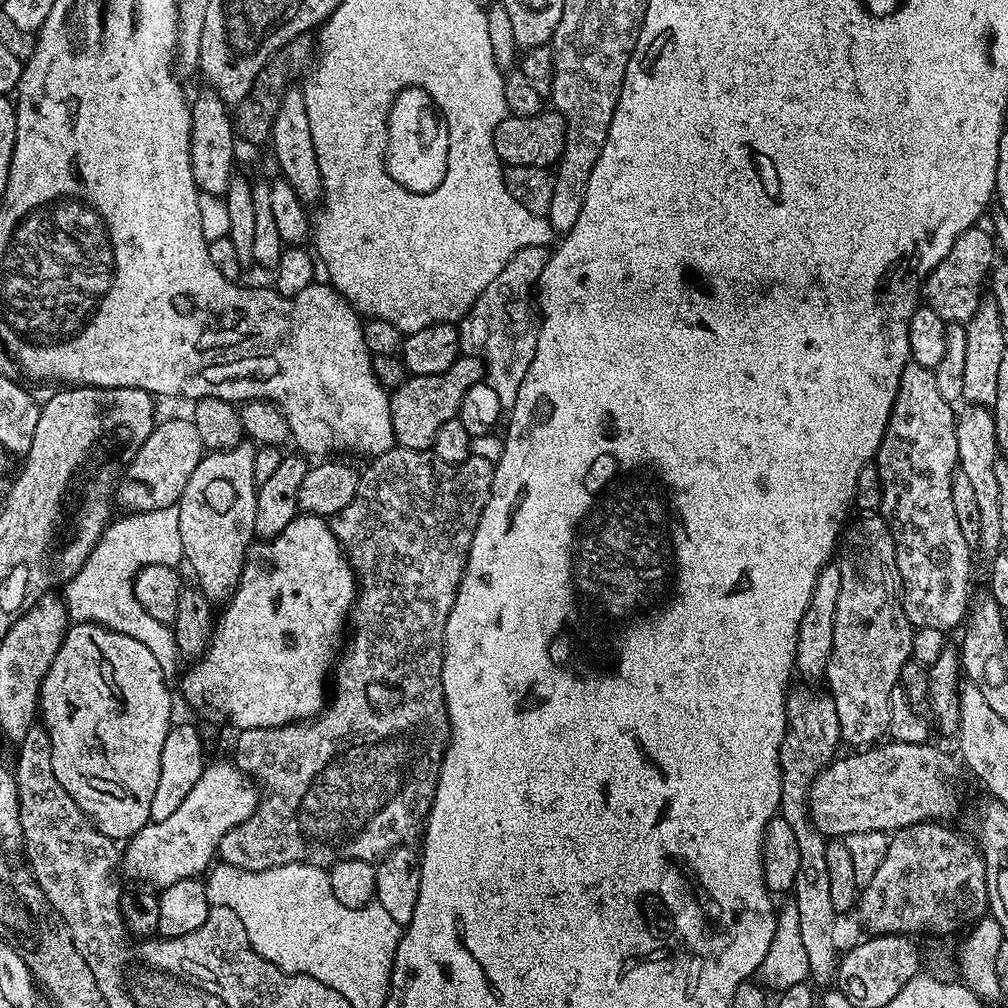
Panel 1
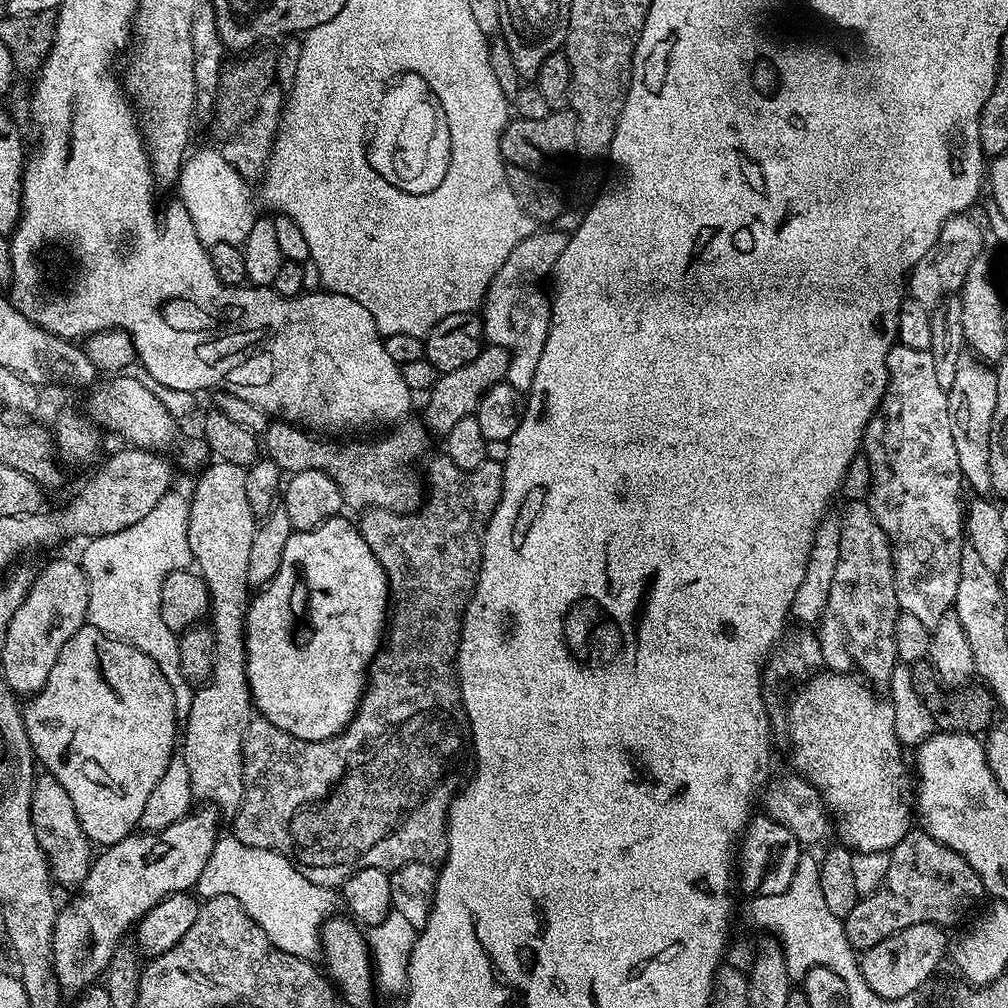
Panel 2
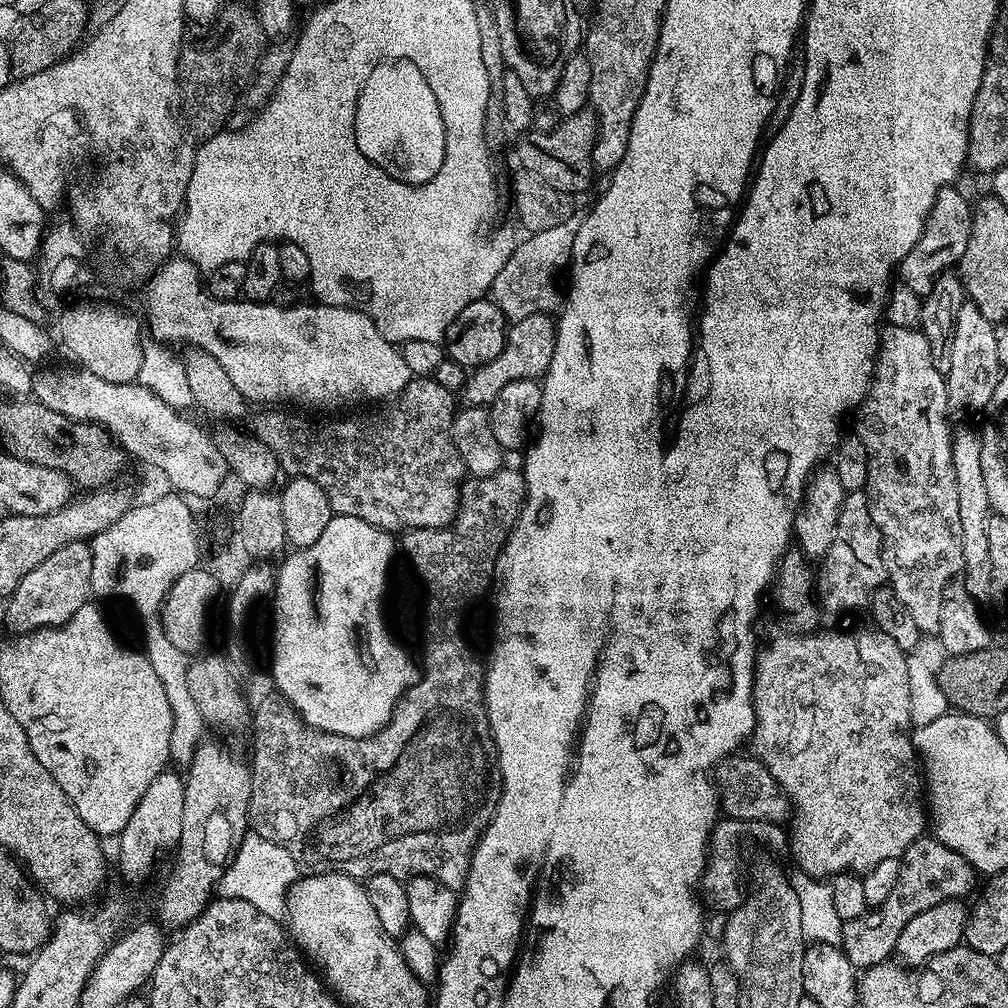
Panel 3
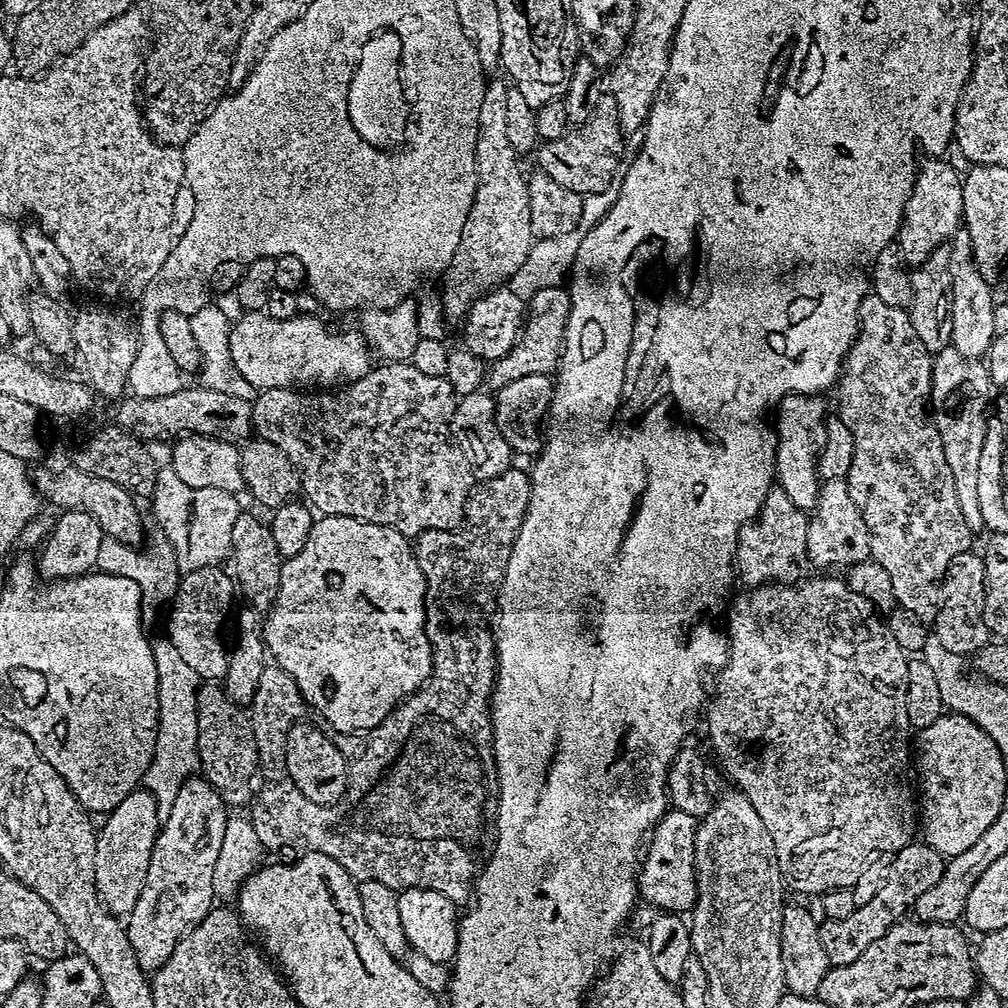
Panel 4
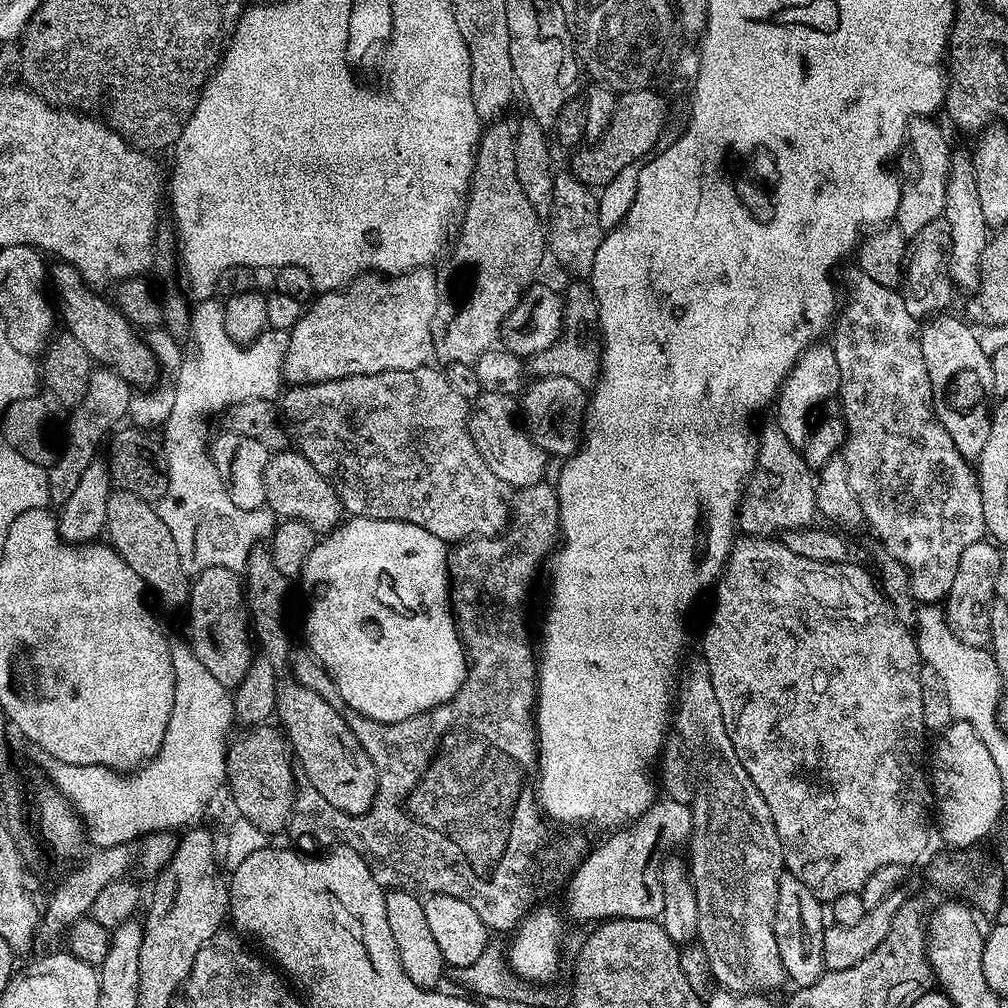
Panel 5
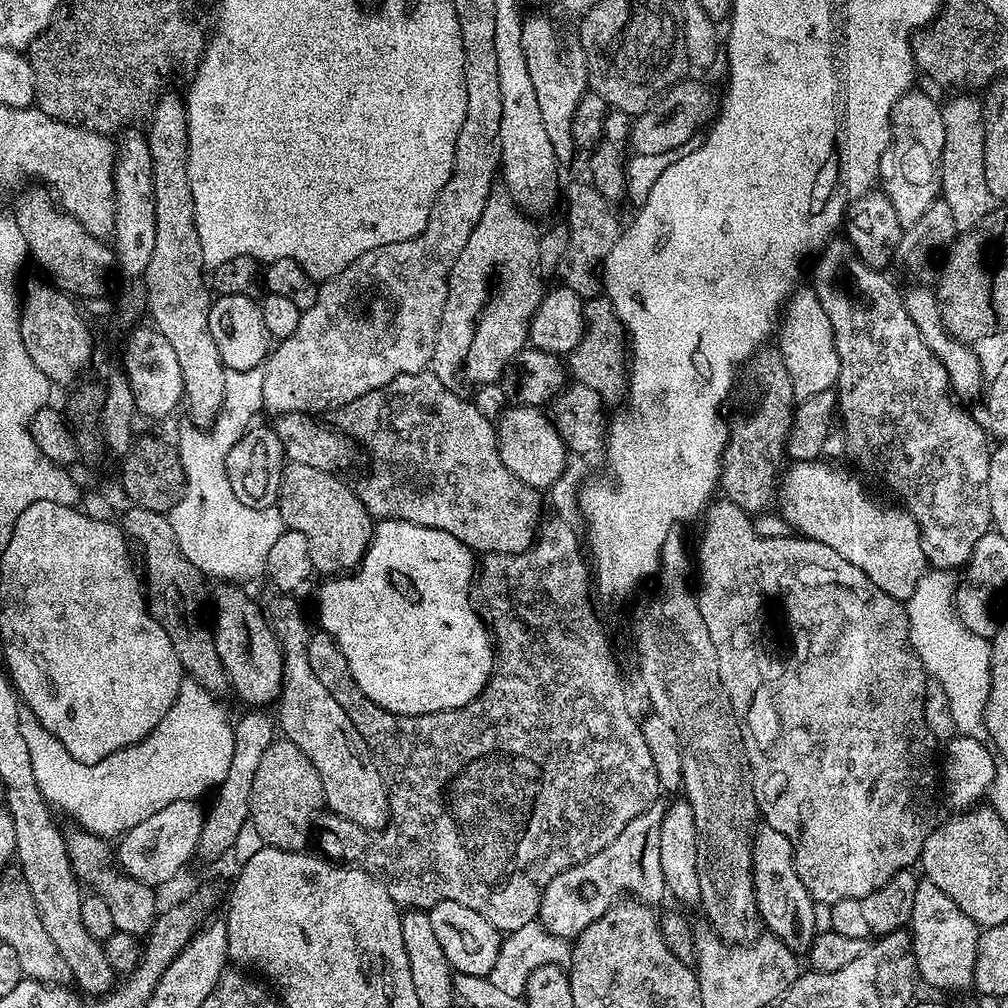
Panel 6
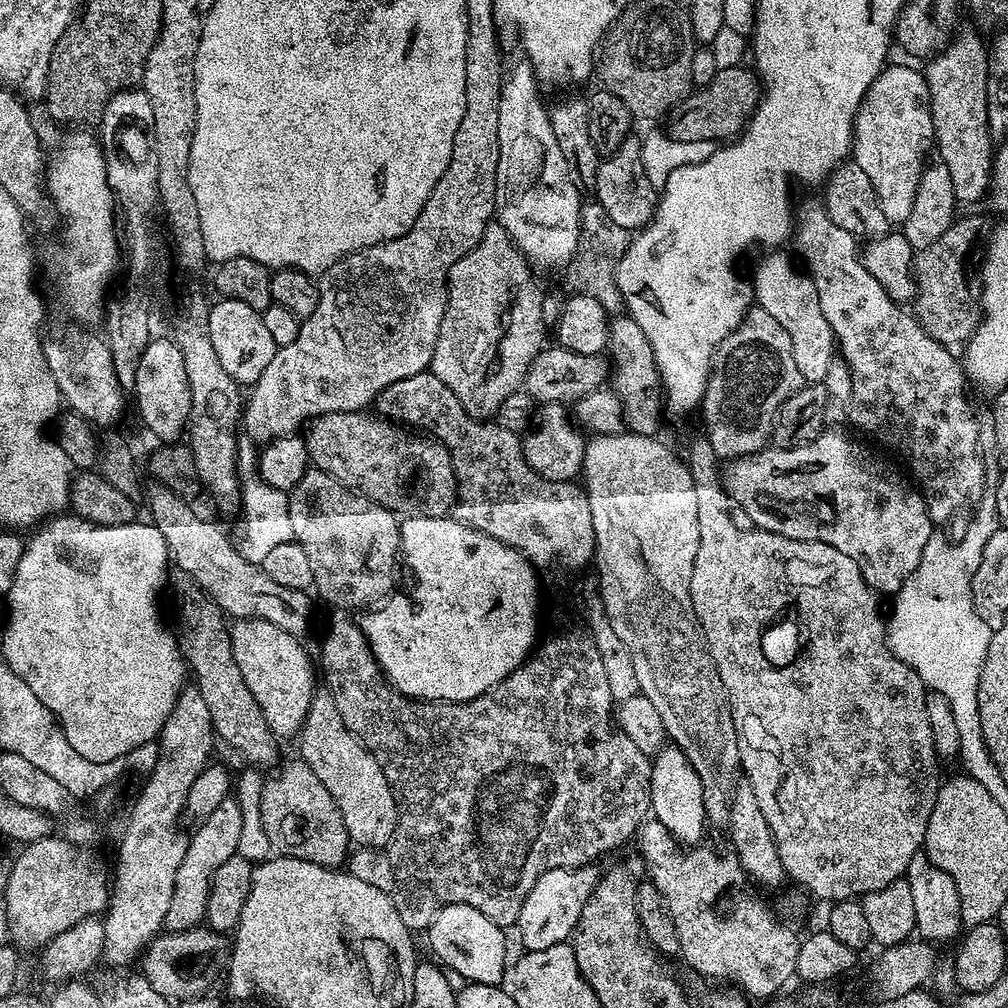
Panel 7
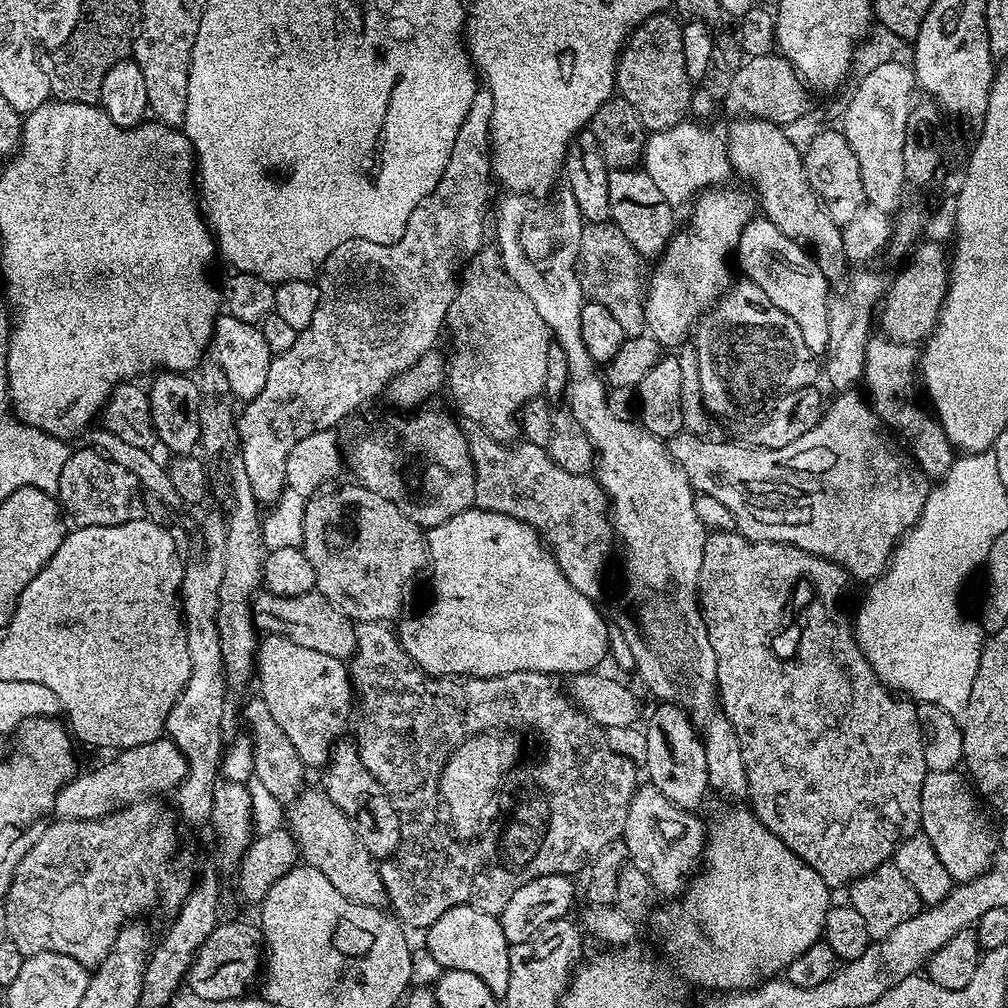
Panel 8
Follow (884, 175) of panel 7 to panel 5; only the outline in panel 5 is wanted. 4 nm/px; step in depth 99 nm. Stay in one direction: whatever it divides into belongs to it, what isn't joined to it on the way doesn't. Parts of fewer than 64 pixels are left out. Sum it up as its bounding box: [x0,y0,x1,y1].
[894,118,952,237]

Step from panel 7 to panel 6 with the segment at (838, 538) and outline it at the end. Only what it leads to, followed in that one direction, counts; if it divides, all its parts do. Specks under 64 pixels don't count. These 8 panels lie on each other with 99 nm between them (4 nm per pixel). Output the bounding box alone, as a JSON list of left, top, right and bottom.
[778,459,929,602]

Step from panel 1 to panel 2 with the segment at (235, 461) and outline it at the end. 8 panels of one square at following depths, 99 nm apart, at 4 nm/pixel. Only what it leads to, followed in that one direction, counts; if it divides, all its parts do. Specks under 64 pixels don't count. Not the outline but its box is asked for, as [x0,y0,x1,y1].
[182,462,258,818]

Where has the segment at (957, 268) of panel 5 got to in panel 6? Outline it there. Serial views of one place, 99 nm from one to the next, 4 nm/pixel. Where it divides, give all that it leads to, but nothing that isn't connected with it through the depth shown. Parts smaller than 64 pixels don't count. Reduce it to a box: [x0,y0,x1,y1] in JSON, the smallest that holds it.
[940,94,994,233]

